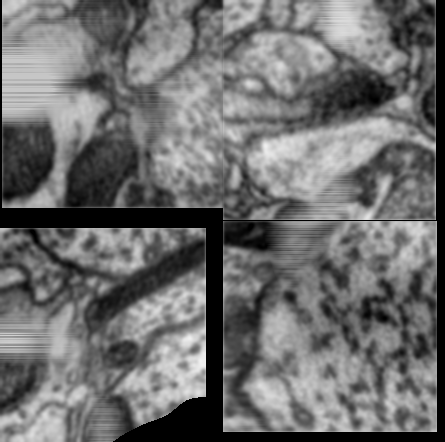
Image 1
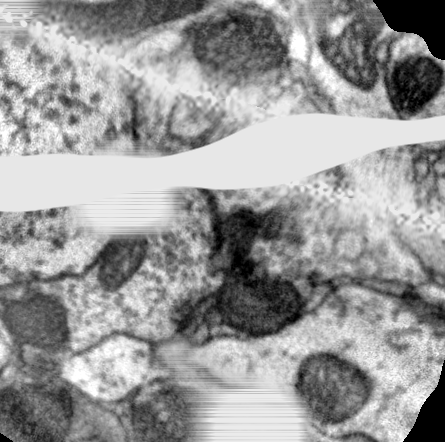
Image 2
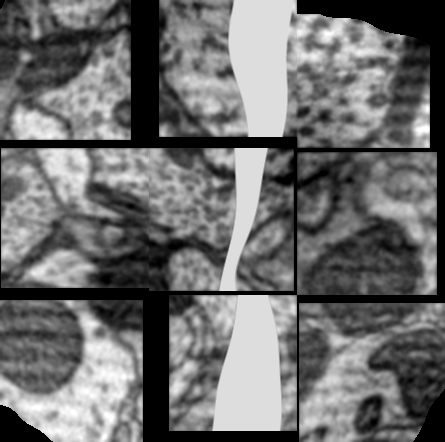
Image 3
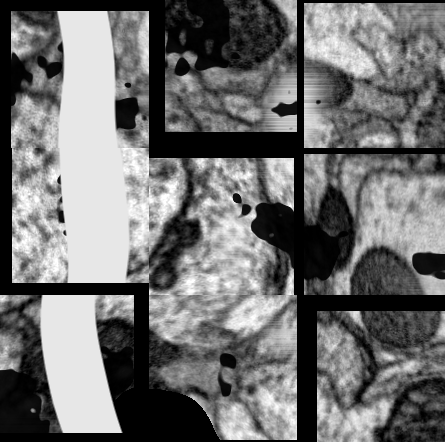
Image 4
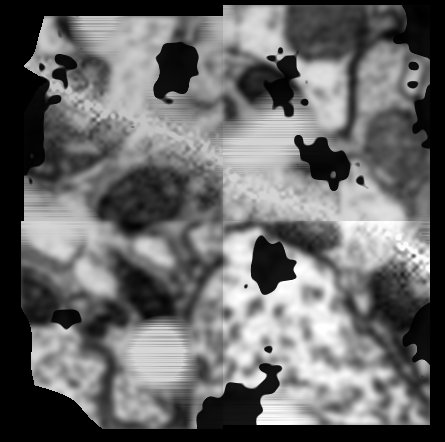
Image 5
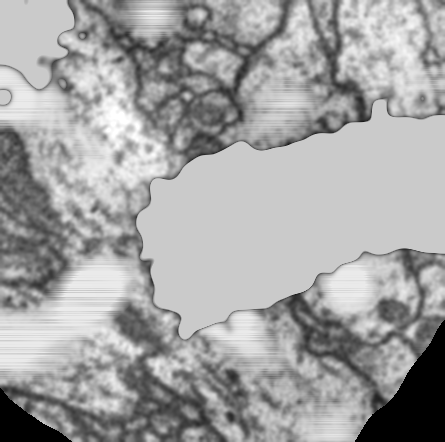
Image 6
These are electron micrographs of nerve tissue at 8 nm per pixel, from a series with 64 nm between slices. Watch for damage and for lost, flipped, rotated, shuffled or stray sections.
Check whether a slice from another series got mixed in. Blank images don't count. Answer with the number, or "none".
6

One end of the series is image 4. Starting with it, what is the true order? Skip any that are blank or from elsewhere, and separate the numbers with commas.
4, 3, 1, 5, 2

